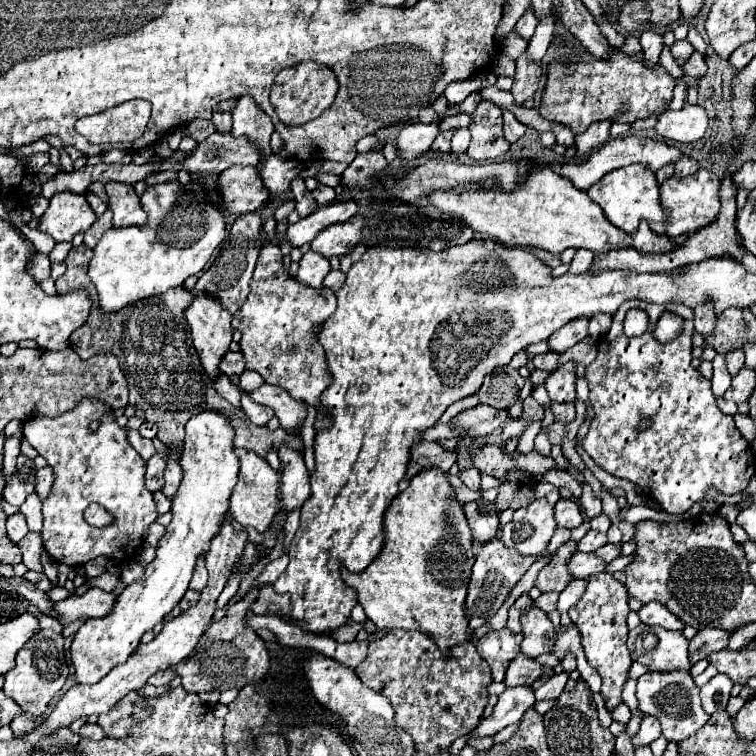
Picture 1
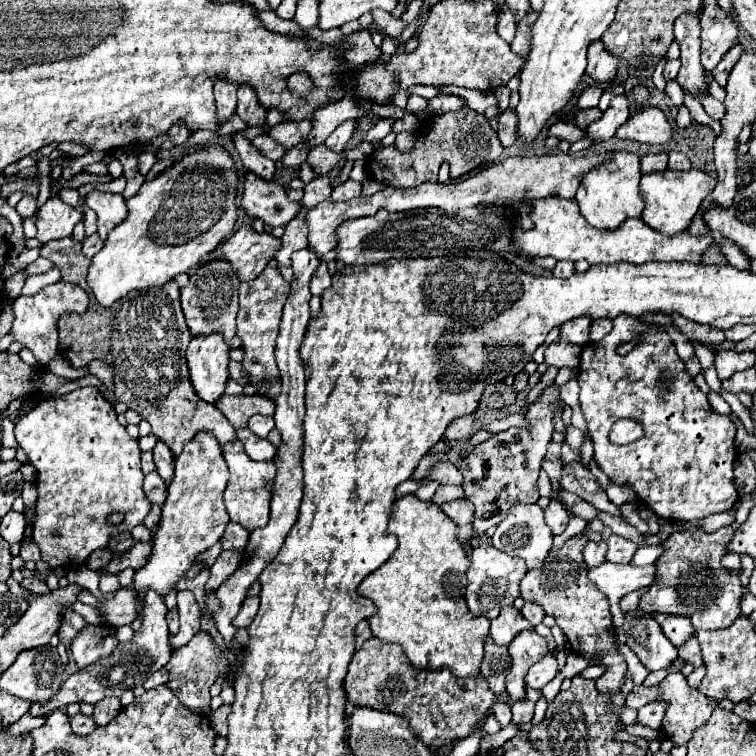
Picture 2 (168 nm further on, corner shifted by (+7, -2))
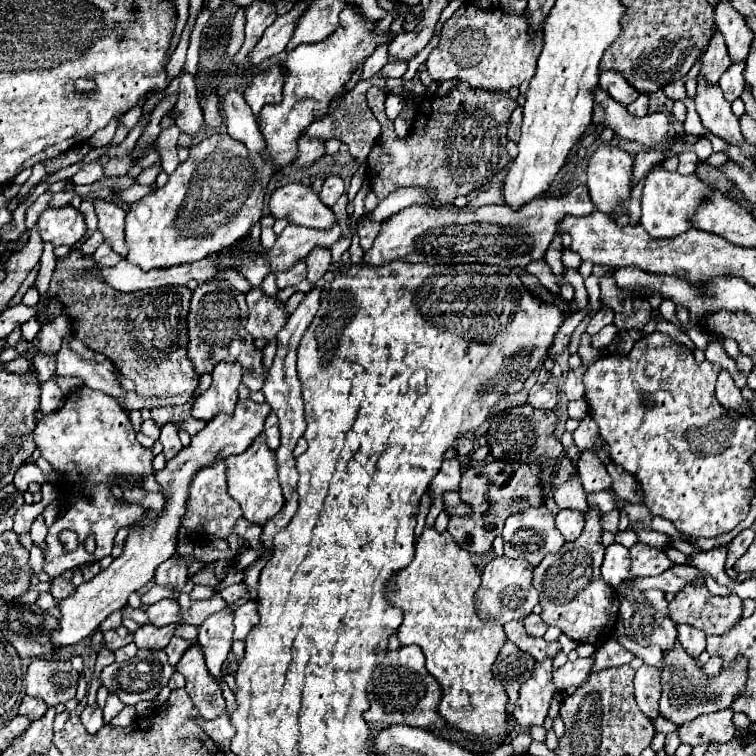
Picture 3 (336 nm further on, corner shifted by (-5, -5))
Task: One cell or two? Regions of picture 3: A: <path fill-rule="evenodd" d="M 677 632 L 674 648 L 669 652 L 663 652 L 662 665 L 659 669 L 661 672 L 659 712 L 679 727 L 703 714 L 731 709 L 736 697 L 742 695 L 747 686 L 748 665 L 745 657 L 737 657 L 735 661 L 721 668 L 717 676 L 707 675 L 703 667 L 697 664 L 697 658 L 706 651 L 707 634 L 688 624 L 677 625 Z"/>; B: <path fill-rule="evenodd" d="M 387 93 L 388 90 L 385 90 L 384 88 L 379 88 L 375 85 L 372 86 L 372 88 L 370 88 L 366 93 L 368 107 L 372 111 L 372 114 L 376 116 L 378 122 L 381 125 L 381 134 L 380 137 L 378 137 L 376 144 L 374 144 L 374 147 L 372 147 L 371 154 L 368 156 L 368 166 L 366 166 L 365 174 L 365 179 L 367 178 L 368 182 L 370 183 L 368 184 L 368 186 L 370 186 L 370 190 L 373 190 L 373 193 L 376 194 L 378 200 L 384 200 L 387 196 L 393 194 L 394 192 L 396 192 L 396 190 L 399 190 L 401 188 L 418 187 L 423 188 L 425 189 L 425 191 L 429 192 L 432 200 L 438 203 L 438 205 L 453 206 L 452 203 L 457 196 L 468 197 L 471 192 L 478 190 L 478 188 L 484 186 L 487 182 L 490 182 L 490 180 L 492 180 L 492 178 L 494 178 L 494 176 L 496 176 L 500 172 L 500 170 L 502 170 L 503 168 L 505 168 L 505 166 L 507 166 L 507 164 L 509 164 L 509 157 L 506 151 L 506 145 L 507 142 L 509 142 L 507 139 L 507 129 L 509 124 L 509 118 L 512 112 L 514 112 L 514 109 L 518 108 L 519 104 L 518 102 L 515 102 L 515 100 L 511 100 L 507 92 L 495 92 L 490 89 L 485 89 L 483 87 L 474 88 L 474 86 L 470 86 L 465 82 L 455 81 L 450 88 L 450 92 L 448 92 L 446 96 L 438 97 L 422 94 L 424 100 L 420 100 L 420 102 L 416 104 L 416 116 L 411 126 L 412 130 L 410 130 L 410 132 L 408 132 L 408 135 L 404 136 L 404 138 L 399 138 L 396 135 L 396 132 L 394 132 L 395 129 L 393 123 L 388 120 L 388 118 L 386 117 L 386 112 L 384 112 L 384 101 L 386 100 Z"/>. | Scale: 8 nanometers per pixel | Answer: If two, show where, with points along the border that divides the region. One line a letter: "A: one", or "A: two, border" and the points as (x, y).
A: two, border (677, 638), (680, 645), (696, 659)
B: one

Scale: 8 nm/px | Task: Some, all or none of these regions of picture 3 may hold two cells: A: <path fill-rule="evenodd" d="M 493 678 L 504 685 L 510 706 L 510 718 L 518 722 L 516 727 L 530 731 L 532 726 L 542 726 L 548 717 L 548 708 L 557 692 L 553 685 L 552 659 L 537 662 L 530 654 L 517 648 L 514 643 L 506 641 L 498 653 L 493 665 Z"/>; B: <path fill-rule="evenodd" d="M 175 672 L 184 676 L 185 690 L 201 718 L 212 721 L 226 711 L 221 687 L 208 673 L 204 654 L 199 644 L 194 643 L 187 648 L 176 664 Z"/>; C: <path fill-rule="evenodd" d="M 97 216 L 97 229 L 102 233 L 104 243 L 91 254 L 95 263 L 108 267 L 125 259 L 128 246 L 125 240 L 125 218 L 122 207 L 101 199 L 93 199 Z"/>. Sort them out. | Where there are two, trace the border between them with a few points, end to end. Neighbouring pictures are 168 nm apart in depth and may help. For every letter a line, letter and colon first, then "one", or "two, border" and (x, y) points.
A: two, border (537, 662), (531, 675), (519, 688), (517, 698), (510, 706)
B: one
C: two, border (104, 243), (107, 243), (123, 258)

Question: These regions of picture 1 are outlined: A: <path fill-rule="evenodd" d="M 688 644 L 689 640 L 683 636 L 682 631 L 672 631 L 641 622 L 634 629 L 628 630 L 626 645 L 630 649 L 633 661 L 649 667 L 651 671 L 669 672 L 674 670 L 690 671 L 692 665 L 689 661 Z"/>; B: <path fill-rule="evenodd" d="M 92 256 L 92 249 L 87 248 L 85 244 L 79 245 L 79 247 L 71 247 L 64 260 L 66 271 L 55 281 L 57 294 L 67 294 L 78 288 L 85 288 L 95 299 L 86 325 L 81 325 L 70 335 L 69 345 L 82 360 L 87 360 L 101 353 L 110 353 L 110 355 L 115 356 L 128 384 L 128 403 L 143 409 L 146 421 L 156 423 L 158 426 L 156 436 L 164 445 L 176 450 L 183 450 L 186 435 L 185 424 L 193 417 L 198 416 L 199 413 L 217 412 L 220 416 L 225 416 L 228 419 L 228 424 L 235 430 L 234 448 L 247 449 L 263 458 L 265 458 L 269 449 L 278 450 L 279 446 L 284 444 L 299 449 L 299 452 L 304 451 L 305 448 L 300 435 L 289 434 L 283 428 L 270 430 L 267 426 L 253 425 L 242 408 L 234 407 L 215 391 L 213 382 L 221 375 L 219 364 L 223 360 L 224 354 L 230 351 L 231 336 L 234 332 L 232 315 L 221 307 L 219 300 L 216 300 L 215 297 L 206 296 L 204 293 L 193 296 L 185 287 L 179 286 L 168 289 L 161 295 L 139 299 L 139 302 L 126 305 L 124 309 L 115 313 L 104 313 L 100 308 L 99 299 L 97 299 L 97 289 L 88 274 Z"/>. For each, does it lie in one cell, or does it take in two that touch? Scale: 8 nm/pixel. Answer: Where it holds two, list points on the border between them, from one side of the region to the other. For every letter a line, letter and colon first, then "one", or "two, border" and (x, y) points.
A: one
B: two, border (194, 296), (186, 307), (184, 317), (199, 363), (213, 381)

